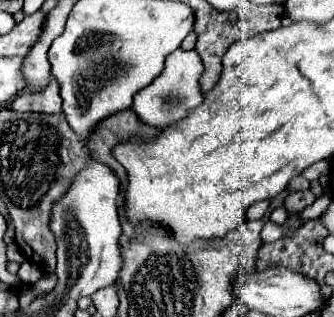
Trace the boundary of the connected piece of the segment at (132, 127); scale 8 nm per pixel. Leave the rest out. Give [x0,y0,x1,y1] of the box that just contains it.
[87,109,159,181]

